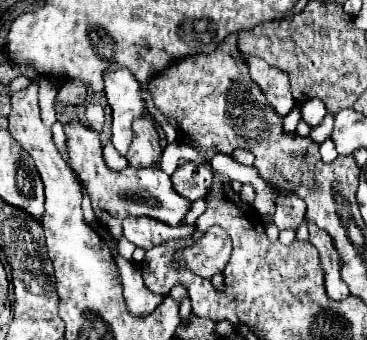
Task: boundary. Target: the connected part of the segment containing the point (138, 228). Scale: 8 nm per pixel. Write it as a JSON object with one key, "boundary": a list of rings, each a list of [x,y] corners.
{"boundary":[[[128,216],[122,220],[122,228],[124,228],[124,238],[146,250],[164,244],[172,238],[190,238],[196,232],[194,224],[172,228],[168,224],[160,224],[160,220],[152,220],[146,216]]]}

